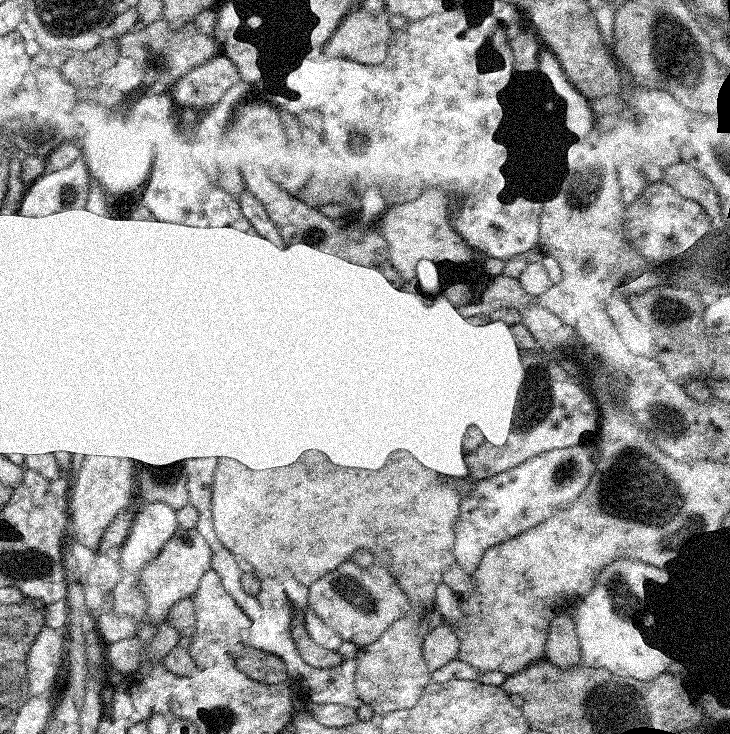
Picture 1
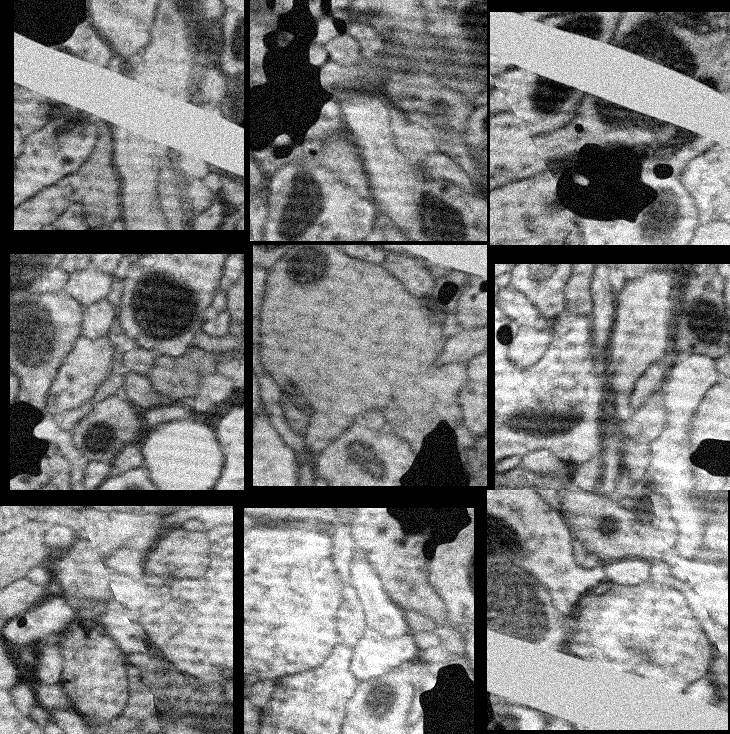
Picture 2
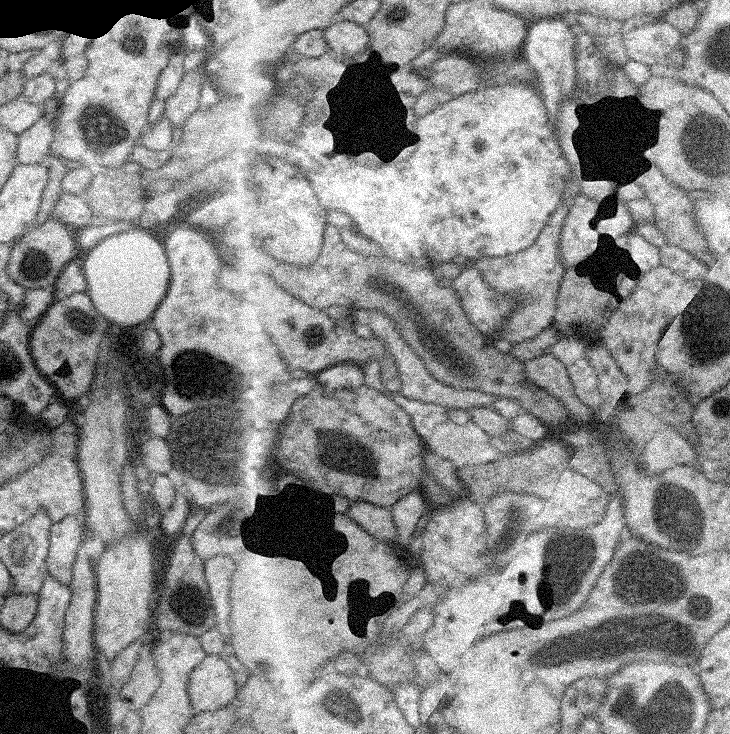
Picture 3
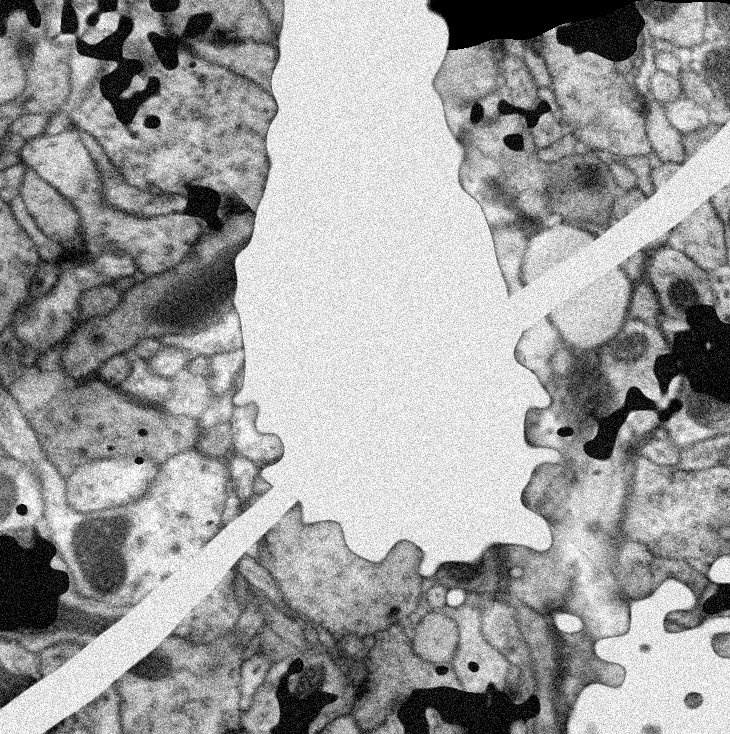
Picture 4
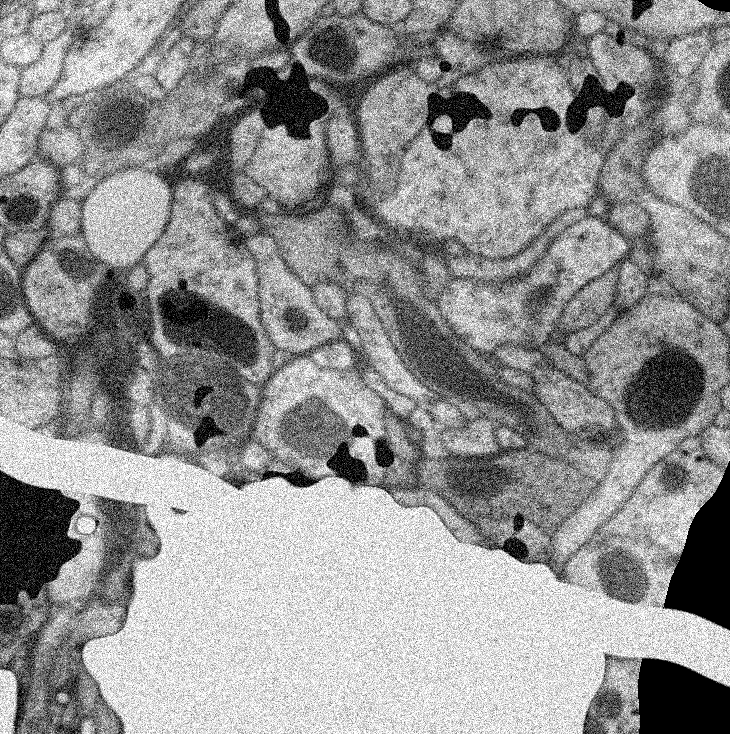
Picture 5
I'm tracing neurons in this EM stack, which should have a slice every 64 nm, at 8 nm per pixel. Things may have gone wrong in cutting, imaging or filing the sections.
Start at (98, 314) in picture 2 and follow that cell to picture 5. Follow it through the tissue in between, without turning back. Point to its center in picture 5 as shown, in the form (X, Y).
(36, 80)

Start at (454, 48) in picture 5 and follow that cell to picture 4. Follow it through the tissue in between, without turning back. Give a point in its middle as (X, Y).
(260, 63)

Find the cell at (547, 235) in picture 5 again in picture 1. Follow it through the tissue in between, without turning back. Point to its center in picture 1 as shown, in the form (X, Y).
(501, 218)

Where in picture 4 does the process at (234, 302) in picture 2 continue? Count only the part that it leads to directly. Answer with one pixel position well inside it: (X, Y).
(524, 90)

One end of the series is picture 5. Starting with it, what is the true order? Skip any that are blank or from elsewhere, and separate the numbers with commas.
5, 4, 3, 2, 1

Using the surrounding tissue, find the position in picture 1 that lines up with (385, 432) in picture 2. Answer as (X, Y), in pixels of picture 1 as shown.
(374, 561)

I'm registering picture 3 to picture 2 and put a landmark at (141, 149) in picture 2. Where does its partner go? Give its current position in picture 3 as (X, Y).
(101, 446)

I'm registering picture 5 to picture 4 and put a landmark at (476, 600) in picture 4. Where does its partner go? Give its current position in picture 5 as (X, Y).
(119, 611)

